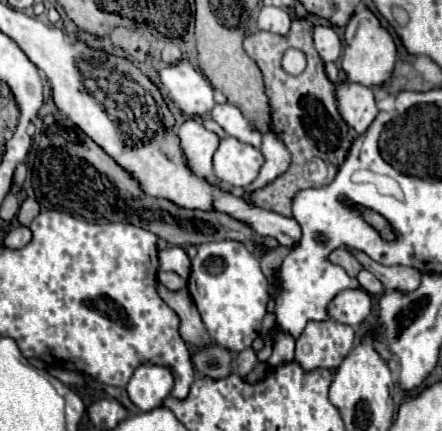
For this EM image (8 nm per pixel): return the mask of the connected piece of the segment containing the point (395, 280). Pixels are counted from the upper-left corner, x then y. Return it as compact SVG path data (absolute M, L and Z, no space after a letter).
M351 250L359 262L363 264L363 268L367 268L371 274L375 274L385 288L395 288L395 290L415 290L415 286L419 286L421 282L421 272L411 268L411 266L383 266L371 258L367 258L363 252Z

